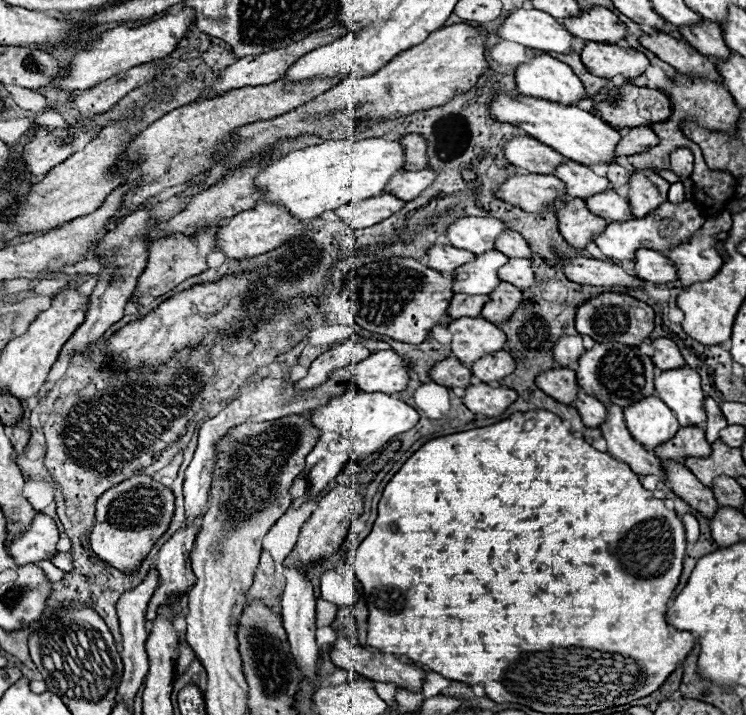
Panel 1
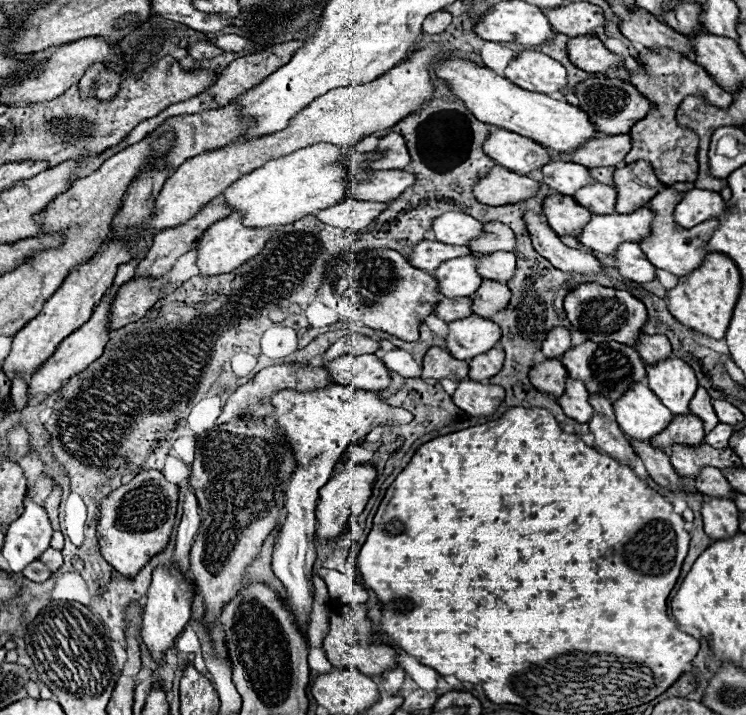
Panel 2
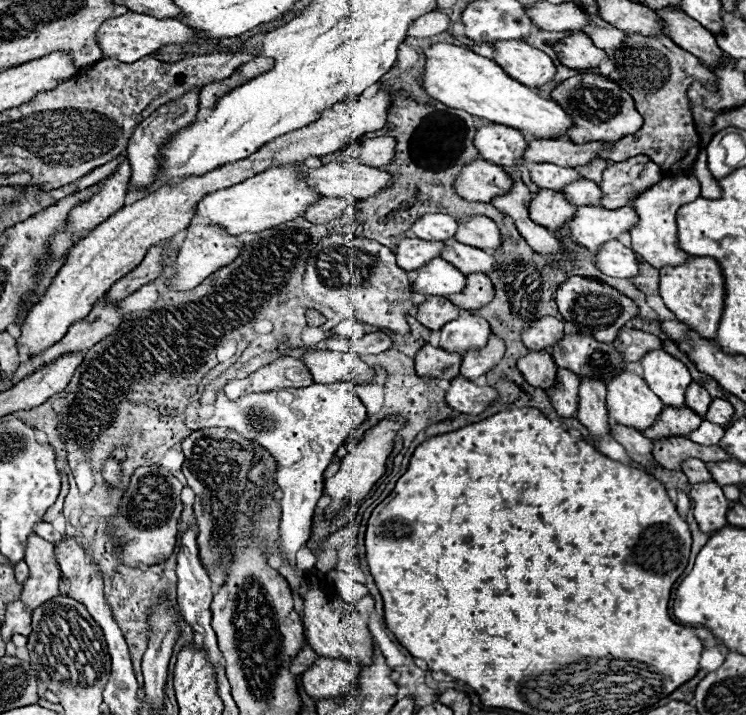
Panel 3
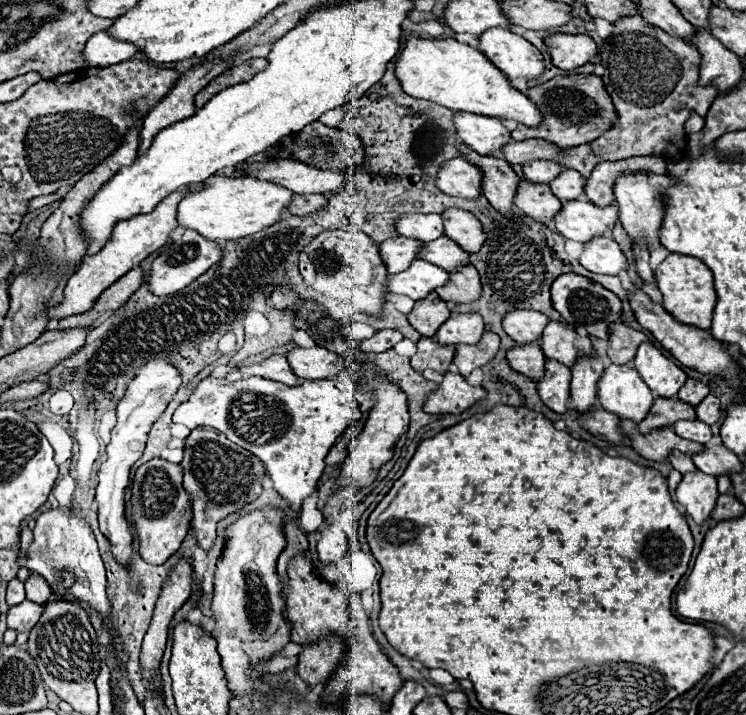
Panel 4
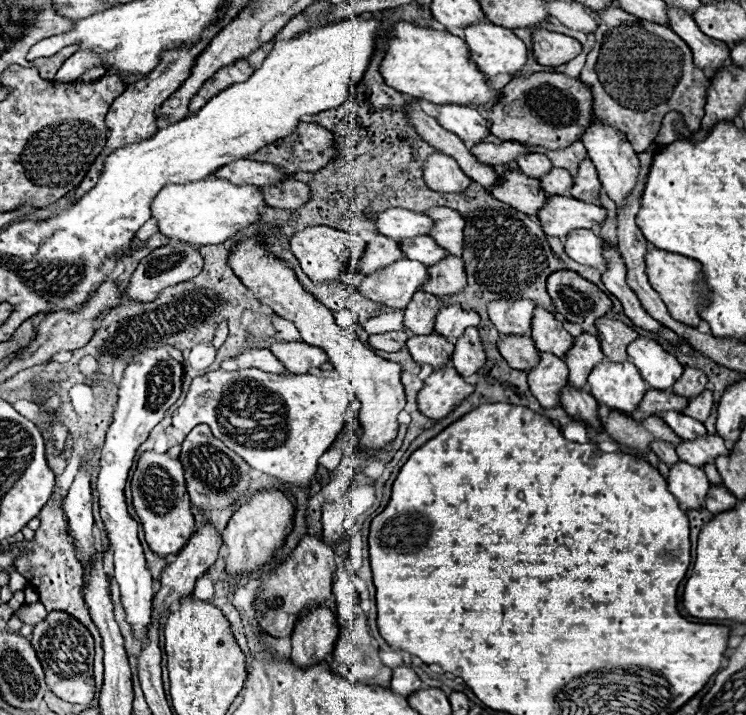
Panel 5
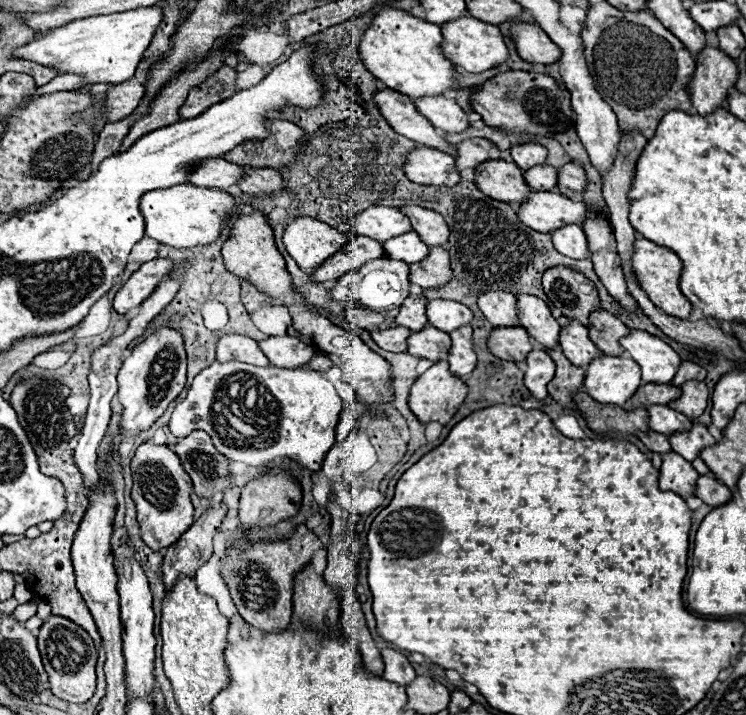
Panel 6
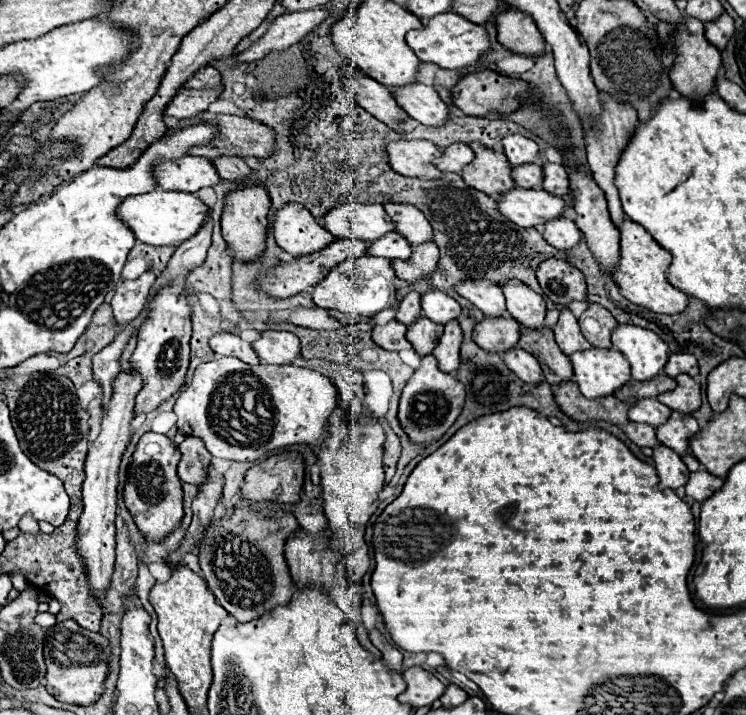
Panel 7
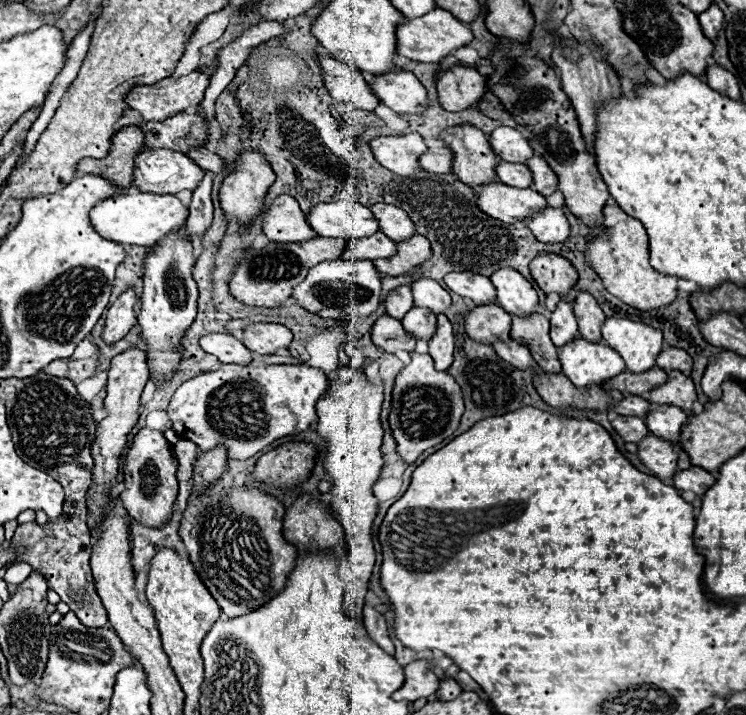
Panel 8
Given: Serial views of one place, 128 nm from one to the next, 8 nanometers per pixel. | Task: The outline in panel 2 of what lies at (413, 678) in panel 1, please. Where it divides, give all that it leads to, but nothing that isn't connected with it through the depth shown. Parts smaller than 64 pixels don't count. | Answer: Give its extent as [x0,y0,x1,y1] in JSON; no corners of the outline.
[324,606,398,676]

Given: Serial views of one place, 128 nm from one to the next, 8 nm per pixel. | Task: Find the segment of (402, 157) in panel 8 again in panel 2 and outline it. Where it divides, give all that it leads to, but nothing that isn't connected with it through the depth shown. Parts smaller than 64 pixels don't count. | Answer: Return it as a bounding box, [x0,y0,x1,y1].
[474,166,540,206]

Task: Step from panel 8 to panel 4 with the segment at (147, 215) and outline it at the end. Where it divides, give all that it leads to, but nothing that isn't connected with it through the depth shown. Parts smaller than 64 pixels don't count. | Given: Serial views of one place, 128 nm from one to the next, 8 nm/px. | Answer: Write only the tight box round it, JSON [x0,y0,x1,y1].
[178,176,292,242]

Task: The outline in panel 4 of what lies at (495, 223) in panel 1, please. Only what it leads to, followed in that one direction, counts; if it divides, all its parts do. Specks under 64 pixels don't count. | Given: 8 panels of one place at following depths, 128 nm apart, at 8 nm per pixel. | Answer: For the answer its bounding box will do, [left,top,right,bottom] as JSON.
[396,214,444,242]

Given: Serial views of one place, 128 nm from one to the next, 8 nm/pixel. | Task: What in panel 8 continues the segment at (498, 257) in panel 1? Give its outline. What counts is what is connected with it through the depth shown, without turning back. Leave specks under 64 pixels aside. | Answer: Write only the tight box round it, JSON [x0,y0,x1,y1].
[294,260,382,320]

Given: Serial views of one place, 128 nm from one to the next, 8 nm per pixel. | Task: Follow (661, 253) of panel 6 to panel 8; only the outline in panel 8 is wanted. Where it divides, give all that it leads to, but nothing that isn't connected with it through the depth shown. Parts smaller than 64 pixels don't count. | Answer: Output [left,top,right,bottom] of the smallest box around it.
[586,206,678,310]

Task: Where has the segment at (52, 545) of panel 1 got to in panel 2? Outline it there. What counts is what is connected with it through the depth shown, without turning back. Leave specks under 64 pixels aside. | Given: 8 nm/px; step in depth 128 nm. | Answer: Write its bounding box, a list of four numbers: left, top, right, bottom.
[2,496,52,572]

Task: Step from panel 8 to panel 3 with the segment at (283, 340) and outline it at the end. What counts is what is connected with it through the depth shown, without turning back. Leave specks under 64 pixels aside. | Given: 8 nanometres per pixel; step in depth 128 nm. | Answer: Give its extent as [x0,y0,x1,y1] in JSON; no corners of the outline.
[302,350,376,384]

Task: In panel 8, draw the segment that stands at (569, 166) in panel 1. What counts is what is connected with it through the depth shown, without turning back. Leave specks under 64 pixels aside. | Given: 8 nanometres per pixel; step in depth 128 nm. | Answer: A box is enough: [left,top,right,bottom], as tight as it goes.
[490,126,534,162]

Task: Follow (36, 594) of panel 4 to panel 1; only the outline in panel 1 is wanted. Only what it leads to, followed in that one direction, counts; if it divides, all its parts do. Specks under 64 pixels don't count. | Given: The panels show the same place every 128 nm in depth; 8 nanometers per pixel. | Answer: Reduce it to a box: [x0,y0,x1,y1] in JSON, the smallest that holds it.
[52,552,74,572]

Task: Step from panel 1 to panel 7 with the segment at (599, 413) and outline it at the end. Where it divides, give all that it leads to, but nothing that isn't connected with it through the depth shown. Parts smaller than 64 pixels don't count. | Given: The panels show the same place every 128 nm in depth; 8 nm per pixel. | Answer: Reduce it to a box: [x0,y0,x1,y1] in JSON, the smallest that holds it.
[502,348,544,384]

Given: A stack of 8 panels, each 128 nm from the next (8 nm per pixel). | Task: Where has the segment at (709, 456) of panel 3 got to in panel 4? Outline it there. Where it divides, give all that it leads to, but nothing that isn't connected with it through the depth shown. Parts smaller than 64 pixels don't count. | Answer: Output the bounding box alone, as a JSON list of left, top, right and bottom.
[622,420,706,462]

